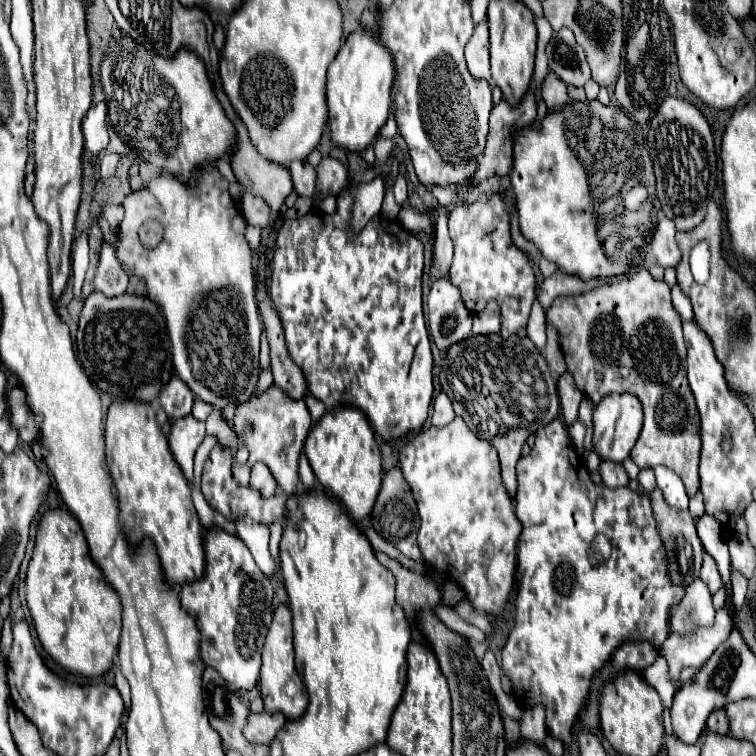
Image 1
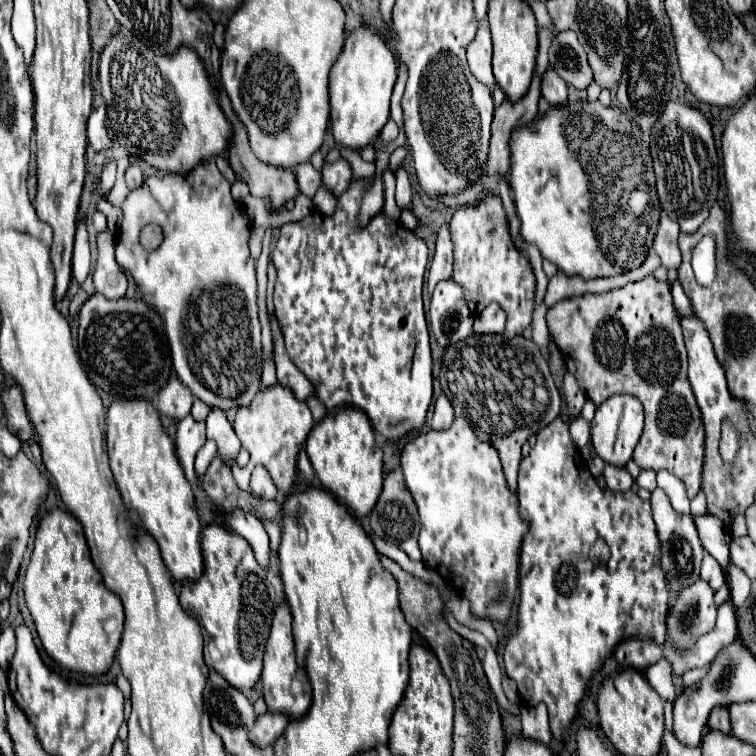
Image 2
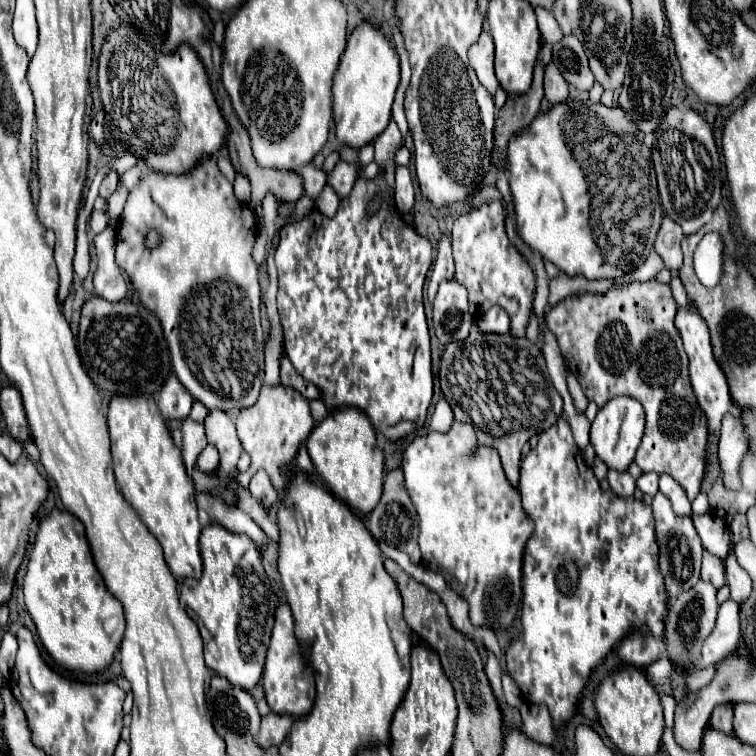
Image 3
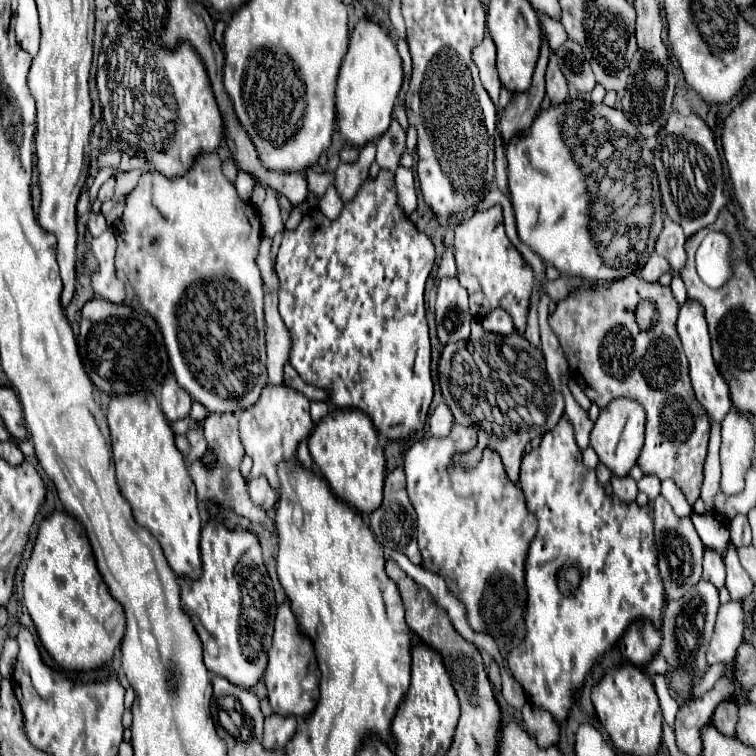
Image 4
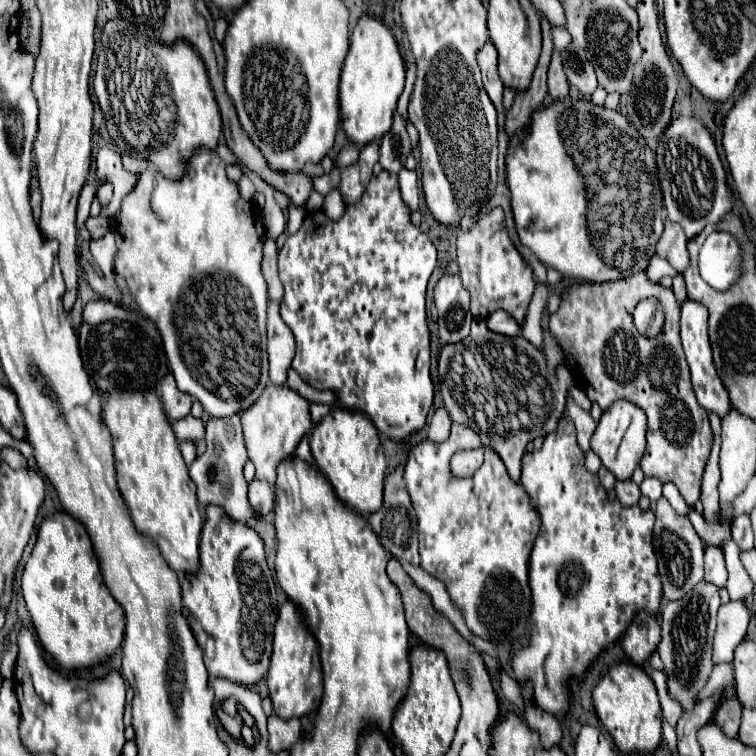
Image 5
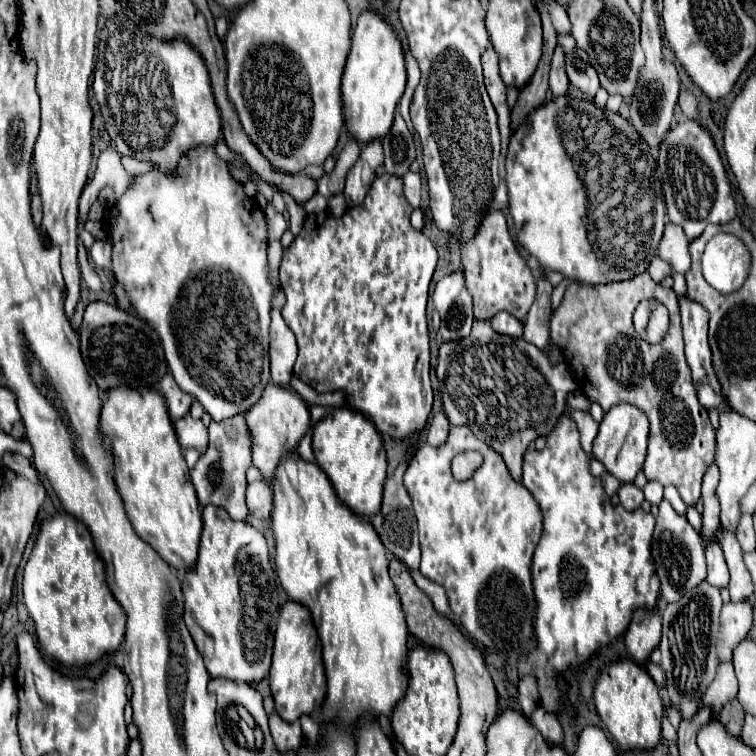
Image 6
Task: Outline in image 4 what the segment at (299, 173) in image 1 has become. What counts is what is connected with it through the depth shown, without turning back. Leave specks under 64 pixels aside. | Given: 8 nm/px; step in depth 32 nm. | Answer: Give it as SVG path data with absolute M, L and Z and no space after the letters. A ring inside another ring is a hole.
M306 170L306 178L308 178L308 186L310 186L310 192L322 196L332 184L334 180L334 172L332 174L314 174L312 170Z

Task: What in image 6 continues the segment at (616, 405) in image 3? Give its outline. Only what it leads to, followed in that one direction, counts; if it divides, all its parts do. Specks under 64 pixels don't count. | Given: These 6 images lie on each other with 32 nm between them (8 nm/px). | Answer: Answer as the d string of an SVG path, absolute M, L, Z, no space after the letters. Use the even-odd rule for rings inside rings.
M616 404L604 414L600 424L600 432L594 440L594 458L604 464L604 468L618 478L620 484L632 484L638 472L644 468L644 452L648 448L648 432L650 424L644 412L640 412L632 404Z

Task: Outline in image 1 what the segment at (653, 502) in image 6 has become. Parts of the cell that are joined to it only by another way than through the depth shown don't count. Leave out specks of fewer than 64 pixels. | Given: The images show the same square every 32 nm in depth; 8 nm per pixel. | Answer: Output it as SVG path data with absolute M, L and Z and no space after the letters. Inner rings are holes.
M646 468L646 470L640 470L638 474L638 482L640 486L646 490L646 492L652 492L656 488L656 478L654 478L654 470Z

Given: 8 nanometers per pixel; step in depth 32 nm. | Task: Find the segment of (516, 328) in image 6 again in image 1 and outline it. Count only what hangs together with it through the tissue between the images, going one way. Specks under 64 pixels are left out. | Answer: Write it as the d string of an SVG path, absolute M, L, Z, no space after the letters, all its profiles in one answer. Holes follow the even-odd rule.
M488 302L486 308L474 316L472 334L492 334L492 332L500 332L500 326L502 326L502 316L500 316L498 304L496 302Z

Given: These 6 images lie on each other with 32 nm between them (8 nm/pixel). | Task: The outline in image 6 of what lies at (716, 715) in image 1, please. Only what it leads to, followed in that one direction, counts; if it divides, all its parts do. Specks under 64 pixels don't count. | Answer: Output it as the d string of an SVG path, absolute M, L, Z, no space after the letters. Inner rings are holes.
M732 700L730 704L724 706L724 710L720 712L718 720L728 728L730 734L734 736L740 736L740 728L744 726L744 710L742 710L742 704L738 700Z

